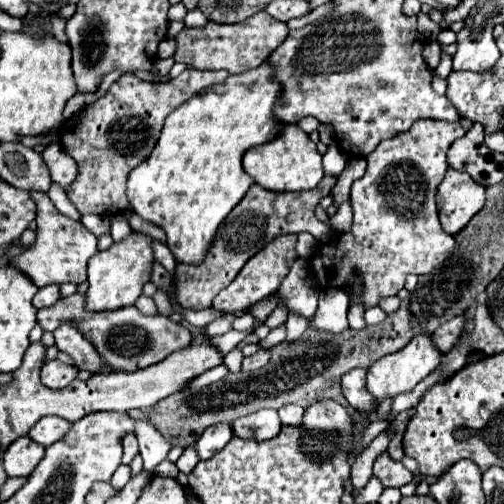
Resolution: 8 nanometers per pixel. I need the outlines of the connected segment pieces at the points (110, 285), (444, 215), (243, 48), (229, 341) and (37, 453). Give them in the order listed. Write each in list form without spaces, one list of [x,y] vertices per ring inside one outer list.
[[[132,233],[120,243],[114,243],[106,251],[98,251],[88,261],[88,291],[86,291],[86,313],[116,311],[134,305],[142,293],[142,285],[150,281],[150,263],[154,261],[150,237]]]
[[[448,169],[436,191],[442,229],[456,235],[484,205],[484,187],[462,171]]]
[[[266,11],[257,13],[243,23],[220,24],[208,21],[202,28],[184,27],[182,29],[178,37],[176,37],[178,47],[176,47],[174,59],[176,59],[178,63],[184,63],[184,65],[194,67],[194,69],[210,69],[210,71],[214,71],[214,69],[226,69],[226,71],[230,71],[230,73],[246,73],[246,71],[252,71],[252,69],[260,67],[260,65],[268,59],[270,51],[274,51],[274,49],[286,39],[286,35],[288,35],[286,23],[276,21],[276,19],[270,16]]]
[[[231,330],[222,336],[211,337],[210,342],[222,355],[226,355],[248,335],[249,333]]]
[[[28,435],[18,437],[4,455],[4,467],[10,477],[30,475],[44,457],[44,445],[32,441]]]

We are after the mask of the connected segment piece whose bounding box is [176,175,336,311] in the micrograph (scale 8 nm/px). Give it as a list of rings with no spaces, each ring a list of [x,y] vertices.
[[[326,175],[318,187],[310,189],[310,191],[298,191],[294,195],[290,193],[274,193],[274,191],[266,191],[262,187],[258,187],[256,183],[248,189],[248,193],[244,195],[244,199],[238,203],[238,207],[234,207],[234,211],[230,211],[230,215],[226,217],[226,223],[222,223],[222,227],[218,229],[218,239],[214,239],[214,247],[210,251],[210,259],[206,259],[206,263],[202,263],[202,267],[182,267],[176,265],[176,281],[178,281],[178,301],[182,307],[186,309],[208,309],[212,305],[212,299],[226,287],[232,283],[232,279],[238,275],[238,271],[242,269],[242,265],[256,255],[262,247],[266,247],[276,235],[284,235],[284,233],[302,233],[308,231],[316,237],[318,243],[324,243],[330,239],[330,227],[326,223],[320,223],[314,217],[314,209],[318,205],[318,201],[330,193],[330,189],[334,187],[336,177]]]

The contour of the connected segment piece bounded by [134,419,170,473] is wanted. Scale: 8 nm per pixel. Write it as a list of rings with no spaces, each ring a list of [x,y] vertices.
[[[134,419],[134,423],[136,423],[136,437],[140,443],[140,455],[144,459],[144,469],[148,473],[154,473],[156,465],[166,459],[170,443],[154,427],[150,427],[150,423],[142,419]]]

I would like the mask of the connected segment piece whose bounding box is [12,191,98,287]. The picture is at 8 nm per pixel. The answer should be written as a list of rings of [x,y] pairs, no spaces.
[[[30,191],[34,203],[36,203],[35,222],[38,225],[36,233],[36,241],[30,249],[26,249],[22,255],[18,255],[12,263],[16,267],[20,267],[20,271],[24,271],[38,287],[44,285],[52,285],[52,283],[82,283],[86,281],[86,261],[98,251],[96,247],[96,237],[94,233],[90,233],[80,221],[72,221],[68,217],[64,217],[54,203],[50,201],[50,197],[46,193],[40,191]]]

